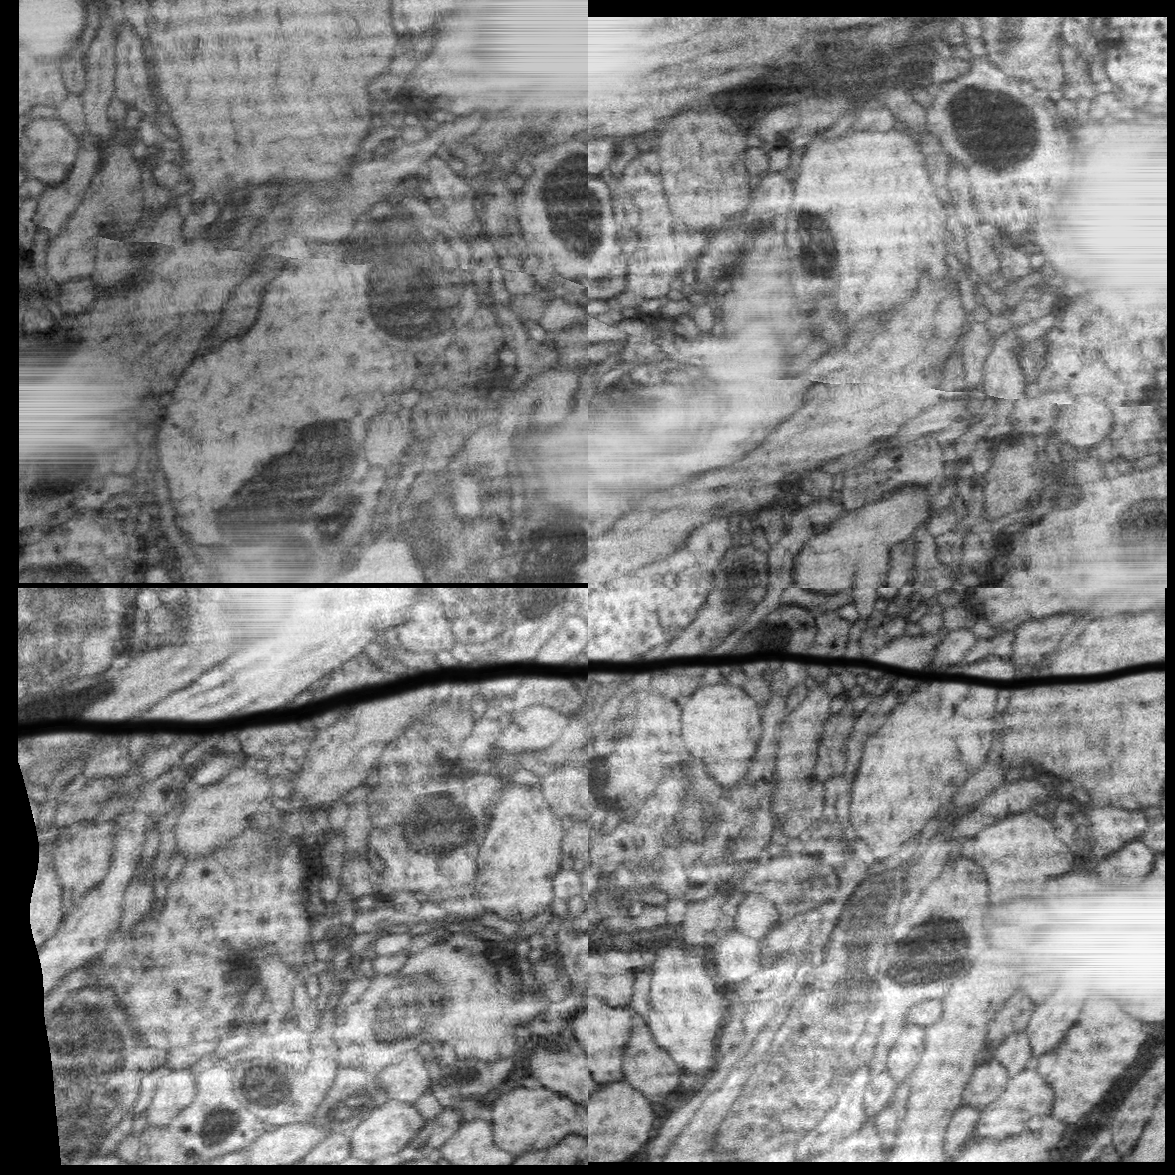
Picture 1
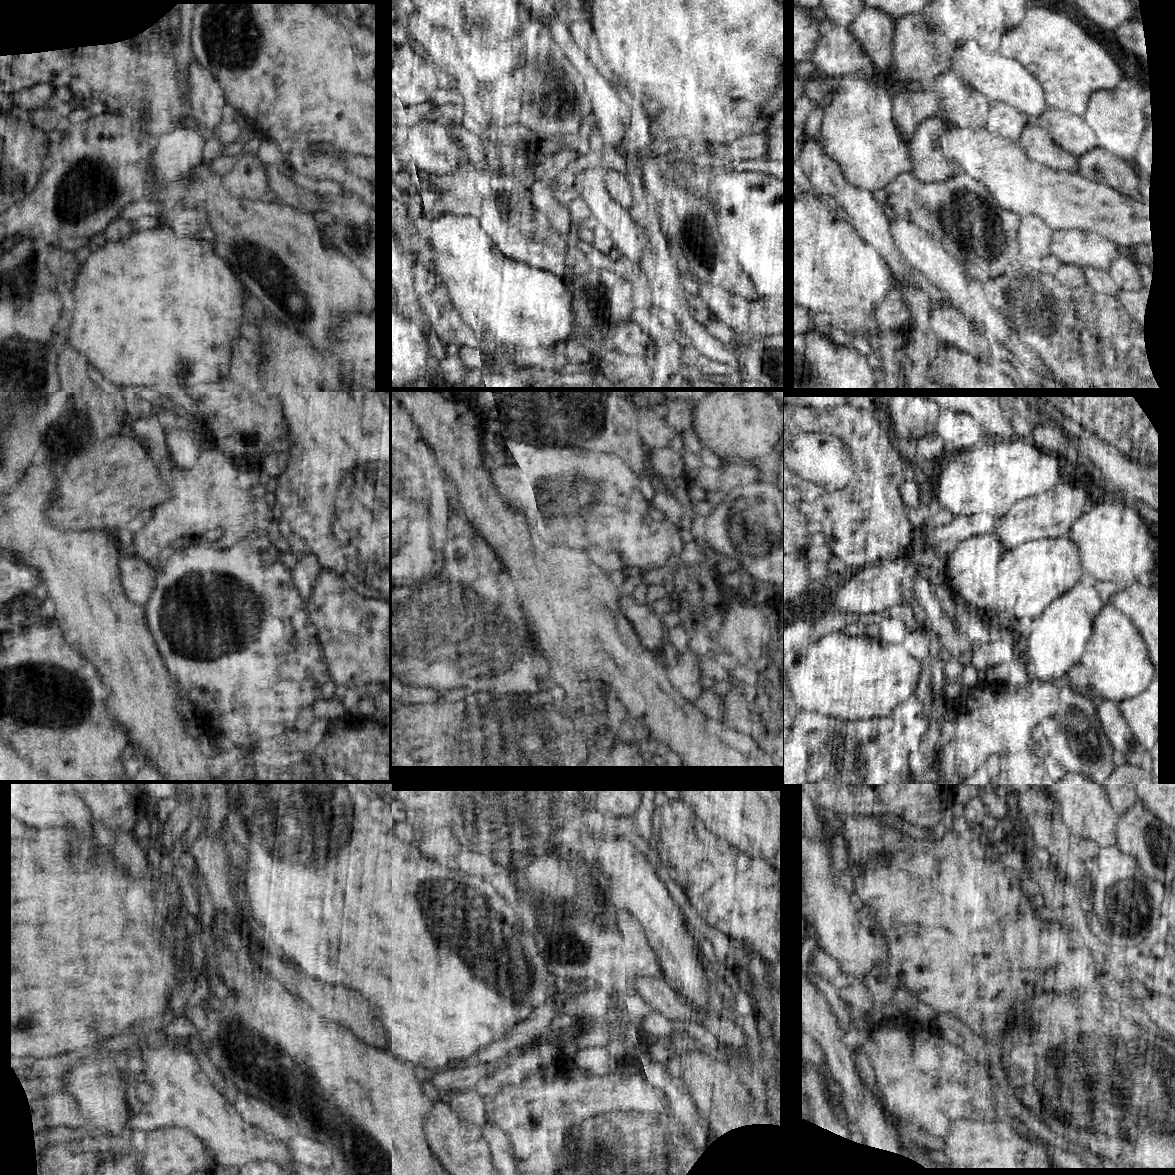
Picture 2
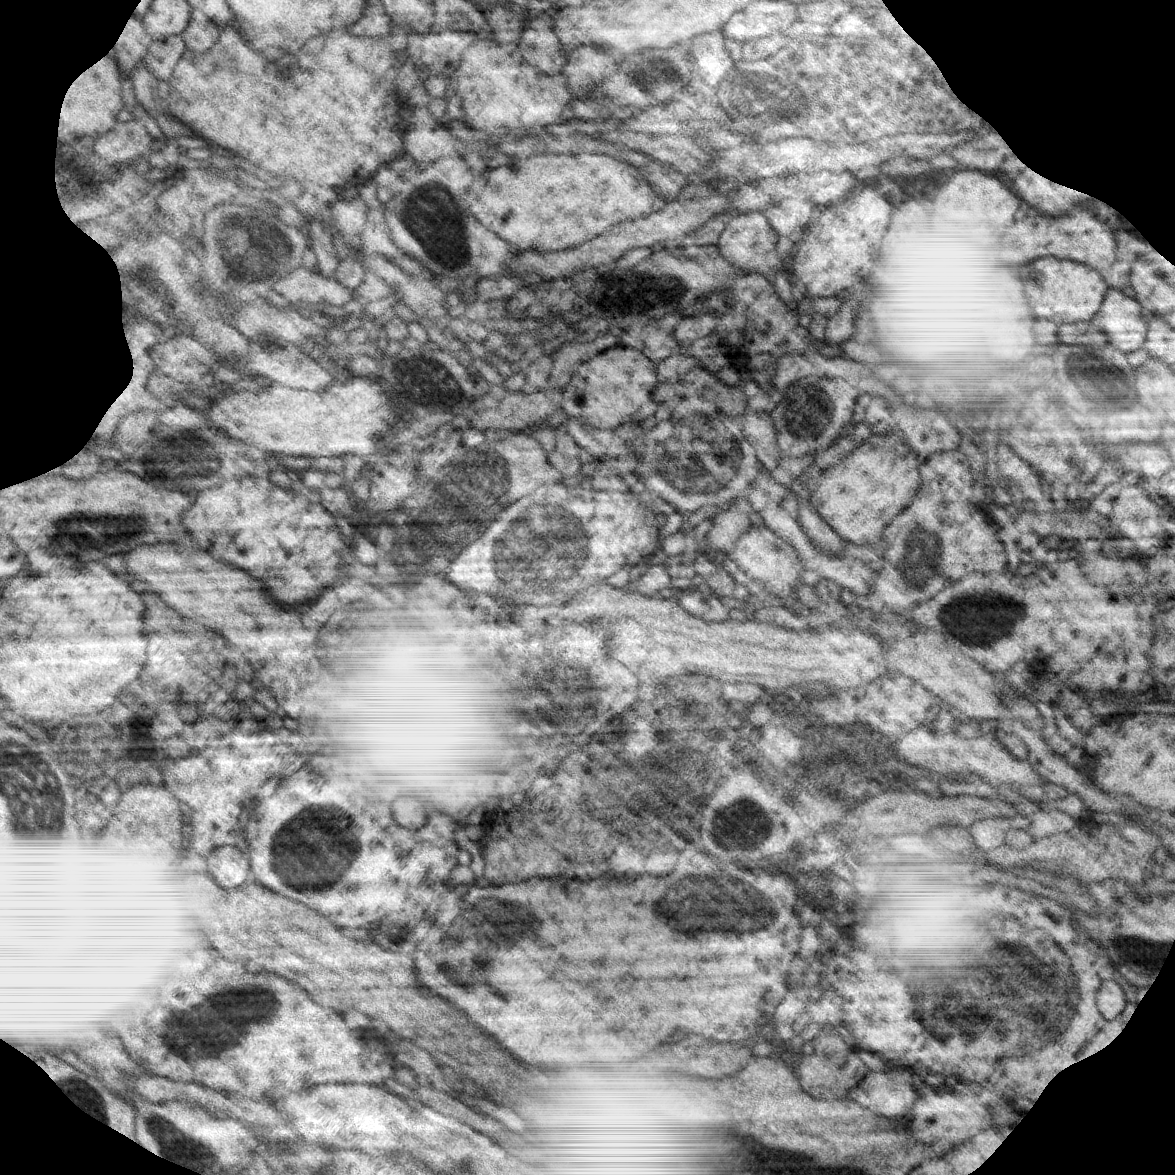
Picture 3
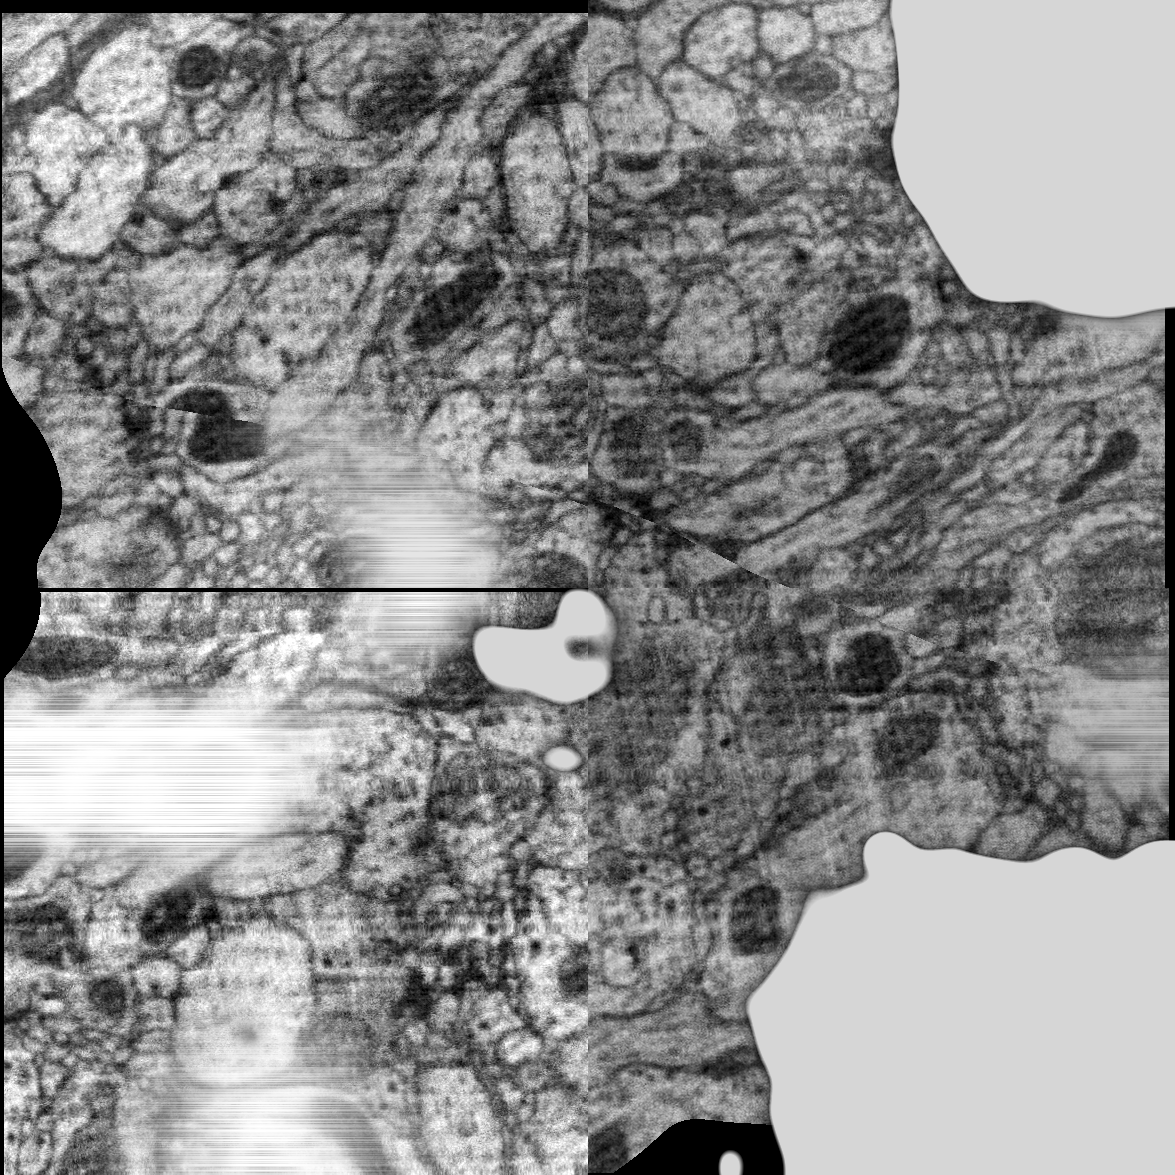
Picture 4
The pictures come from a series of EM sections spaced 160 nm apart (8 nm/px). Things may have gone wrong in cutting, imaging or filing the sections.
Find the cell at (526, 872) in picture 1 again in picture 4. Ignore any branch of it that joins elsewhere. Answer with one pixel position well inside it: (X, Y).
(713, 338)

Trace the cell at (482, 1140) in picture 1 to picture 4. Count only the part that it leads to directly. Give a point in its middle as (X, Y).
(785, 34)

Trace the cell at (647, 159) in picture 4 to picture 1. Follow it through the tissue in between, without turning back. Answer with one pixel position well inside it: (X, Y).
(590, 1034)

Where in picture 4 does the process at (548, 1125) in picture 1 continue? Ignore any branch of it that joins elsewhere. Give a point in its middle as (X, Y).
(725, 38)

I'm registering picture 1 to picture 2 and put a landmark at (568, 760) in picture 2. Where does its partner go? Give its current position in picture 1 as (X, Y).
(446, 574)

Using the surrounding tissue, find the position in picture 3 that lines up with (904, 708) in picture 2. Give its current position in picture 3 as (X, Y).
(928, 464)

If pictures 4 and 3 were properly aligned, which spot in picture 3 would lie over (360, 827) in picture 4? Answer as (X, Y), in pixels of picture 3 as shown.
(250, 593)

